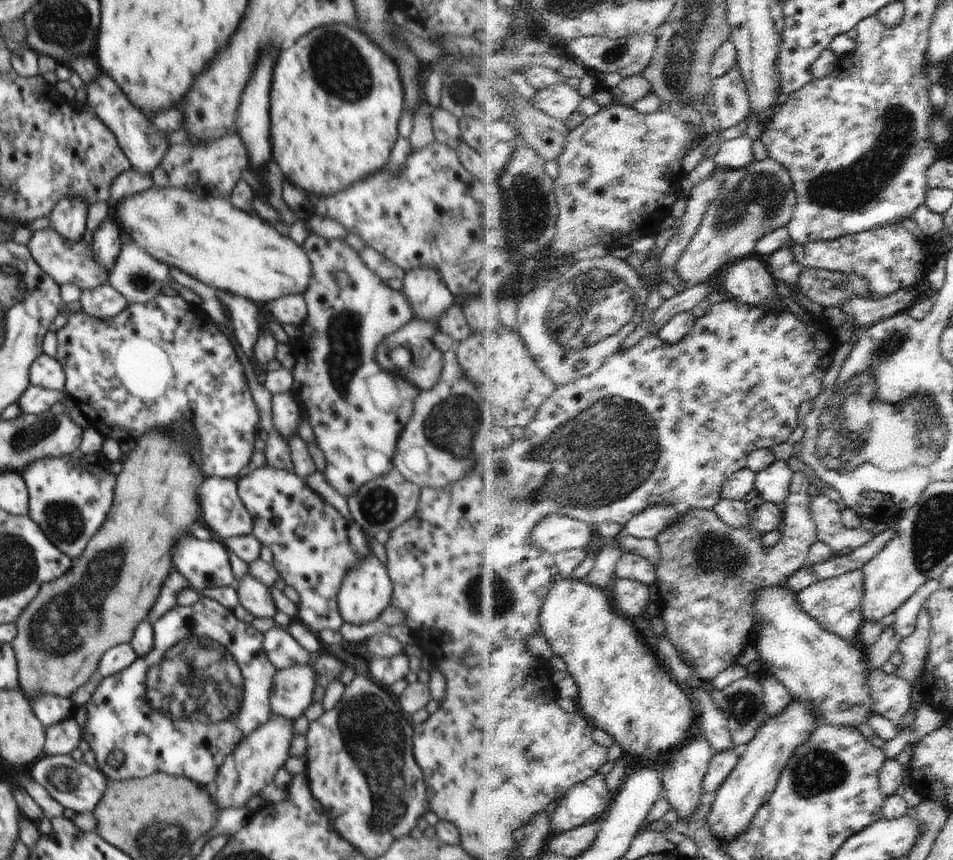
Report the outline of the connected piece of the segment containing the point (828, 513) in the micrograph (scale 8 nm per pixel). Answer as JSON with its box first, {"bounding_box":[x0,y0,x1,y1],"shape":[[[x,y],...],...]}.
{"bounding_box":[812,494,876,552],"shape":[[[824,494],[812,495],[814,520],[818,521],[818,536],[820,541],[827,542],[836,552],[844,552],[846,548],[858,550],[872,542],[876,535],[868,530],[849,529],[843,521],[843,510],[838,502]]]}

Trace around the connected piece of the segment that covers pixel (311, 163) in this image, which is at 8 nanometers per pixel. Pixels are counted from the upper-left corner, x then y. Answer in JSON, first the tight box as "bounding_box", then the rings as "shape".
{"bounding_box":[270,24,405,196],"shape":[[[330,24],[330,26],[314,28],[306,36],[298,38],[298,42],[292,48],[282,50],[278,54],[278,58],[276,58],[276,66],[274,66],[274,72],[272,72],[272,88],[270,88],[270,144],[272,144],[272,158],[276,160],[280,170],[284,172],[286,180],[294,182],[296,186],[304,188],[306,192],[326,194],[326,196],[342,192],[353,182],[366,180],[368,176],[372,176],[386,168],[390,152],[392,152],[392,148],[394,148],[399,136],[398,122],[400,122],[405,107],[404,89],[400,72],[398,72],[398,65],[388,54],[384,54],[364,32],[354,30],[354,28],[346,26],[346,24]]]}

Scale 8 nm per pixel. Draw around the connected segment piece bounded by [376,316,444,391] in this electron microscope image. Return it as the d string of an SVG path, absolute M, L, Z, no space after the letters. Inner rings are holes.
M413 316L412 320L401 326L394 334L387 336L380 346L378 346L376 351L376 360L378 364L382 366L388 372L392 374L398 374L398 376L404 376L406 380L410 380L410 383L414 384L416 388L420 388L420 391L424 391L429 388L434 388L434 385L438 380L440 380L440 372L442 372L442 365L444 360L442 360L443 353L438 350L433 342L432 338L436 332L439 331L440 326L438 326L439 320L422 320L422 318L416 318ZM396 347L404 347L406 352L410 352L410 364L407 368L398 368L392 359L390 358L390 353Z

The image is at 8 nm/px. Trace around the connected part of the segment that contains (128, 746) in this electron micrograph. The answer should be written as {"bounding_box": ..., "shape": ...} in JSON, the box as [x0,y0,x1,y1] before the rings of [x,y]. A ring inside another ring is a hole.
{"bounding_box":[82,597,277,788],"shape":[[[200,597],[200,600],[191,606],[174,606],[172,610],[168,610],[164,616],[160,616],[153,626],[154,630],[154,648],[152,652],[146,656],[139,656],[128,668],[124,668],[116,674],[104,677],[97,686],[95,692],[87,702],[87,720],[82,730],[83,738],[88,742],[99,770],[109,780],[128,780],[144,778],[145,776],[152,776],[152,774],[161,772],[169,774],[170,776],[186,778],[190,782],[204,785],[212,788],[216,780],[217,772],[222,766],[224,759],[232,751],[245,736],[252,734],[261,724],[266,724],[272,715],[270,710],[270,695],[273,691],[273,676],[276,674],[277,668],[268,660],[263,647],[263,633],[259,632],[250,623],[242,622],[236,618],[233,610],[222,606],[220,602]],[[112,752],[122,752],[126,758],[122,760],[120,768],[112,768],[108,764],[108,756]]]}

